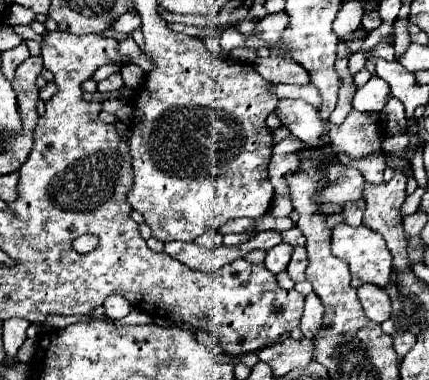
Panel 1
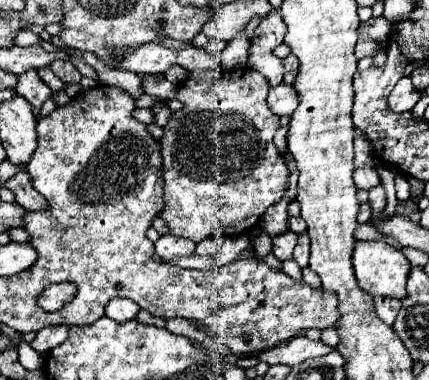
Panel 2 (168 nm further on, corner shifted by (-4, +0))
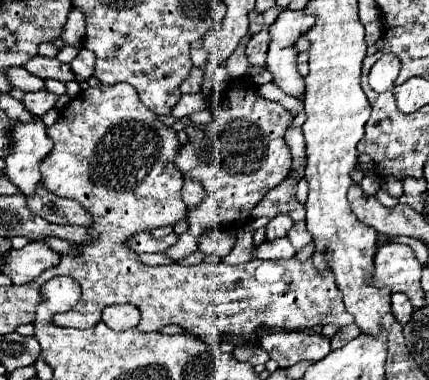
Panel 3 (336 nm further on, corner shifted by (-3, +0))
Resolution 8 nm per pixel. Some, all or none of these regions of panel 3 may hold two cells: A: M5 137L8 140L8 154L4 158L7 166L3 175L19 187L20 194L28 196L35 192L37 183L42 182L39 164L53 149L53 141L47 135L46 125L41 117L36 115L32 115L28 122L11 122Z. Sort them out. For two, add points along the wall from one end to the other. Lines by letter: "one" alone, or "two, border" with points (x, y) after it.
A: one

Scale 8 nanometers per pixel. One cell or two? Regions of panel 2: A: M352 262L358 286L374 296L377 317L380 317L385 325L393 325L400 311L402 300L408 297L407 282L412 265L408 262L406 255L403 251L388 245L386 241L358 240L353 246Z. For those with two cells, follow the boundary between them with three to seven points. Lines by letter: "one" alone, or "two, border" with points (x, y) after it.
A: two, border (374, 297), (381, 295), (401, 300)

